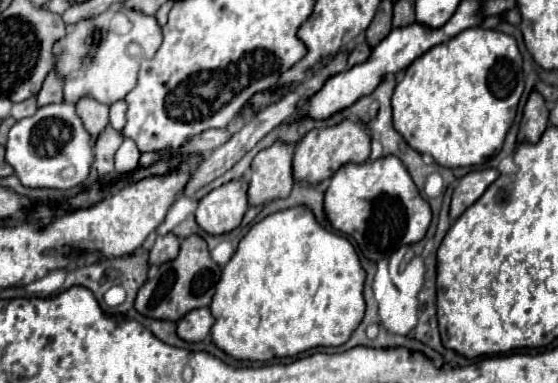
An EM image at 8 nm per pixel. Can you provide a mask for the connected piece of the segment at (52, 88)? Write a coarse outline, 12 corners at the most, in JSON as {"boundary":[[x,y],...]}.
{"boundary":[[49,72],[39,94],[37,106],[63,100],[63,82]]}

